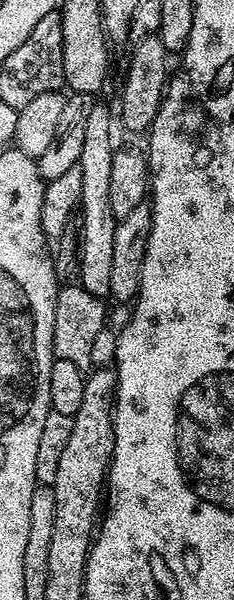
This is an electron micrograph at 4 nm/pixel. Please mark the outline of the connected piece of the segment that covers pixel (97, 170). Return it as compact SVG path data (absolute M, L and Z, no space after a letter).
M95 103L84 123L84 142L78 167L81 169L83 188L81 189L80 216L80 252L79 282L86 291L104 299L110 295L112 279L112 255L114 253L114 235L117 220L111 211L110 174L115 144L112 143L113 112Z

